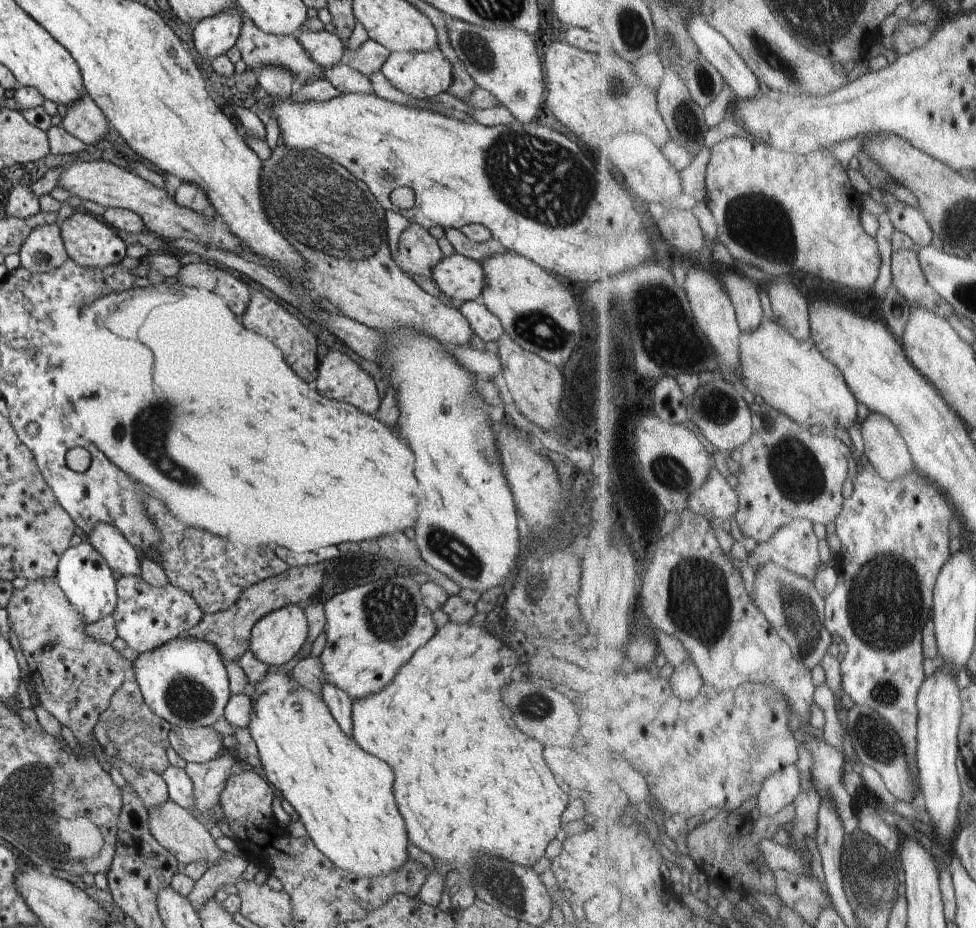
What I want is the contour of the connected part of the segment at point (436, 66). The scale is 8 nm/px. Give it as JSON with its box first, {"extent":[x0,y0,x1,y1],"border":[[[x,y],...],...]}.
{"extent":[380,48,453,99],"border":[[[439,48],[429,52],[392,51],[380,72],[394,86],[394,89],[420,99],[432,99],[434,96],[447,91],[453,82],[450,62],[442,55]]]}

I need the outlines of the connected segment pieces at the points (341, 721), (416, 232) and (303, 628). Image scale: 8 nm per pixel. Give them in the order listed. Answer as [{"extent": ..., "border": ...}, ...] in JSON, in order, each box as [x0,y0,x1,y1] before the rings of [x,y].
[{"extent":[323,682,353,738],"border":[[[323,682],[323,702],[328,706],[333,720],[336,720],[342,733],[348,738],[353,738],[353,702],[346,692],[336,688],[335,685]]]},{"extent":[391,223,445,279],"border":[[[410,223],[399,237],[398,249],[391,258],[406,275],[432,279],[432,270],[445,256],[428,230]]]},{"extent":[249,605,309,668],"border":[[[296,605],[285,607],[264,616],[254,626],[249,650],[269,668],[278,668],[290,662],[300,652],[307,640],[308,632],[309,625],[303,610]]]}]

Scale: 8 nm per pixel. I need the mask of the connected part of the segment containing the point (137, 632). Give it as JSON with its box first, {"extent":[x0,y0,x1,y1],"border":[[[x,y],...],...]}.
{"extent":[114,576,204,655],"border":[[[124,576],[116,580],[117,606],[114,610],[114,622],[118,637],[138,655],[167,644],[170,640],[185,636],[203,618],[204,612],[184,590],[171,586],[154,587],[146,583],[141,576]]]}

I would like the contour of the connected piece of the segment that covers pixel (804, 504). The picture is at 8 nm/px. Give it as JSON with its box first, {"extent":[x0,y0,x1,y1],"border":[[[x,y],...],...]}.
{"extent":[731,402,855,544],"border":[[[768,402],[754,403],[752,409],[755,413],[755,436],[743,448],[735,449],[731,455],[741,466],[737,474],[741,510],[735,519],[744,535],[762,544],[769,542],[783,527],[802,518],[825,526],[837,523],[847,504],[844,488],[850,478],[850,457],[855,455],[854,450],[842,438],[836,438],[832,433],[820,429],[804,427]]]}

